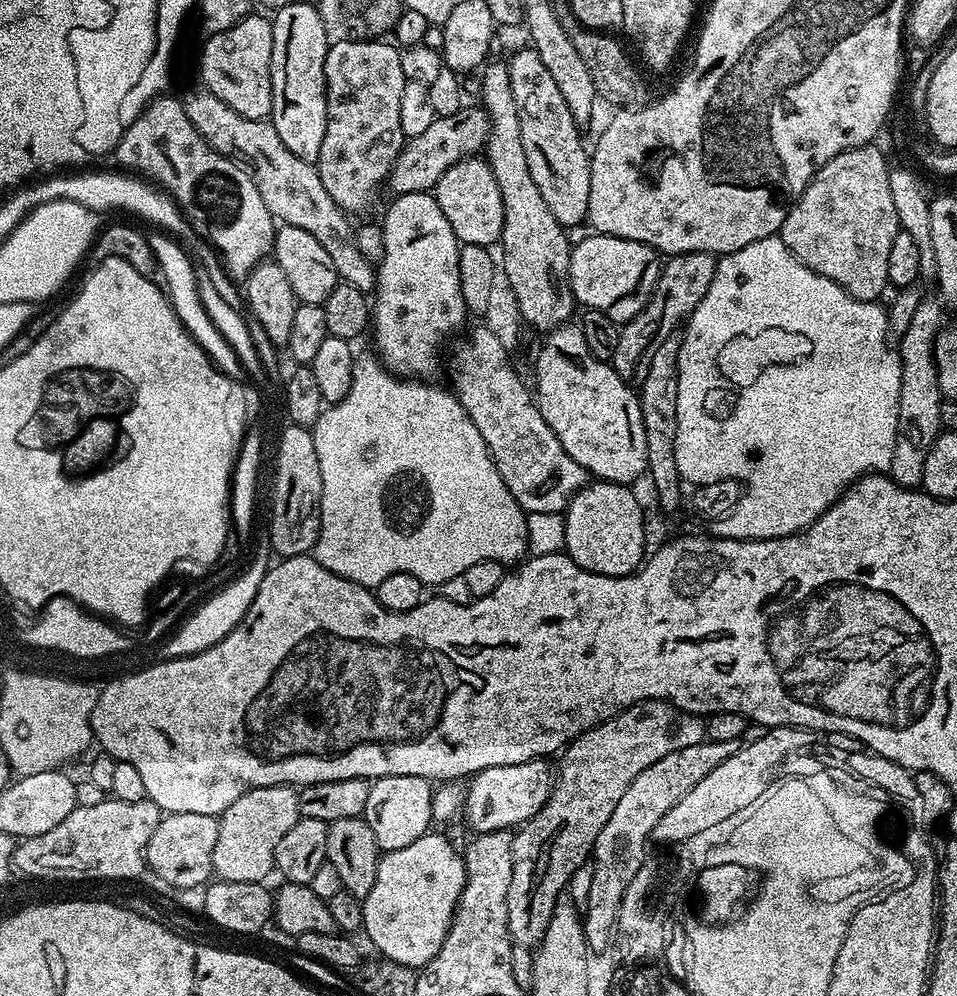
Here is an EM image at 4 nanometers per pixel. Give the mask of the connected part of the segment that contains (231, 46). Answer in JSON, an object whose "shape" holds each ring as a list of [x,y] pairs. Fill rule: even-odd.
{"shape":[[[249,14],[242,18],[230,30],[222,30],[222,34],[214,34],[203,42],[204,49],[200,52],[200,76],[203,87],[213,92],[230,110],[238,110],[242,118],[265,119],[272,111],[272,79],[270,78],[270,58],[274,50],[274,34],[271,19],[266,15]]]}

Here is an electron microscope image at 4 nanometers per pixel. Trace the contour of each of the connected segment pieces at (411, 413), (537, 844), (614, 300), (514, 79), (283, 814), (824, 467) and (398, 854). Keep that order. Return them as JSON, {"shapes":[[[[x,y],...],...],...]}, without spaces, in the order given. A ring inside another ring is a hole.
{"shapes":[[[[368,350],[355,357],[352,362],[352,381],[346,398],[337,404],[330,404],[320,413],[318,422],[311,429],[314,438],[314,450],[318,450],[318,470],[322,470],[322,498],[320,499],[320,539],[316,541],[314,555],[316,561],[326,570],[346,578],[350,582],[374,590],[378,582],[390,578],[390,574],[414,574],[425,586],[432,584],[448,584],[451,580],[459,581],[474,562],[493,560],[505,566],[515,565],[525,559],[528,552],[526,542],[526,513],[520,504],[506,490],[506,482],[502,482],[502,474],[494,466],[490,458],[490,450],[486,442],[482,442],[482,434],[478,434],[478,426],[466,414],[466,410],[451,391],[443,392],[435,388],[432,382],[420,378],[405,378],[384,367],[375,351]]],[[[643,700],[619,712],[614,718],[586,730],[567,744],[559,757],[560,769],[555,769],[548,801],[530,819],[519,825],[512,837],[512,869],[510,890],[506,894],[506,910],[508,933],[517,945],[531,949],[540,943],[546,934],[546,926],[550,926],[554,906],[565,895],[574,870],[578,870],[578,866],[589,859],[596,835],[602,826],[606,826],[610,814],[614,814],[614,806],[618,798],[626,794],[626,786],[630,786],[630,782],[634,782],[634,778],[638,778],[646,766],[654,766],[658,758],[666,758],[666,754],[674,754],[674,750],[694,746],[704,739],[706,724],[696,713],[684,712],[666,700]]],[[[591,235],[571,245],[568,279],[572,285],[572,294],[577,305],[606,312],[615,324],[623,326],[645,308],[656,288],[661,269],[658,260],[656,264],[658,253],[655,248],[642,242],[617,236]]],[[[525,46],[507,61],[510,90],[514,90],[514,106],[518,110],[518,126],[522,138],[522,150],[526,150],[526,166],[530,166],[530,178],[538,185],[542,199],[554,218],[565,230],[573,230],[588,218],[590,206],[589,149],[580,141],[581,125],[576,123],[554,74],[546,70],[535,48]]],[[[275,784],[265,788],[249,788],[230,806],[221,812],[218,826],[218,842],[214,842],[212,871],[226,882],[261,883],[264,875],[273,871],[276,847],[282,842],[286,830],[302,819],[300,798],[295,787]]],[[[779,235],[767,236],[758,242],[750,242],[750,246],[742,246],[742,250],[734,250],[728,255],[719,257],[714,270],[714,280],[710,282],[710,290],[706,290],[706,296],[702,298],[702,302],[696,304],[692,315],[686,321],[686,329],[682,332],[680,341],[680,349],[678,350],[678,406],[677,406],[677,430],[678,438],[674,442],[674,458],[678,462],[678,470],[681,477],[685,481],[689,480],[689,485],[709,484],[710,482],[718,482],[719,480],[738,480],[742,485],[740,493],[740,501],[738,506],[734,506],[732,515],[724,517],[722,521],[722,535],[725,540],[769,540],[770,538],[778,538],[781,534],[793,536],[796,532],[803,532],[809,528],[812,523],[822,515],[832,504],[835,504],[847,488],[852,487],[862,476],[869,474],[887,473],[890,466],[890,458],[894,458],[894,442],[898,434],[898,398],[902,390],[902,366],[900,365],[900,357],[895,351],[888,349],[888,340],[890,341],[890,329],[888,327],[888,314],[884,305],[879,302],[870,300],[856,300],[846,290],[842,290],[842,286],[838,286],[838,282],[830,282],[830,278],[826,278],[822,274],[818,274],[814,270],[810,270],[802,262],[798,262],[798,258],[794,258],[794,254],[786,246],[786,242],[780,240]]],[[[429,830],[418,842],[402,846],[402,850],[383,853],[378,874],[374,874],[374,886],[370,886],[370,894],[362,902],[363,935],[368,935],[369,942],[383,959],[402,962],[402,966],[417,970],[423,968],[442,950],[442,942],[446,942],[456,900],[467,877],[461,849],[456,849],[436,830]]]]}

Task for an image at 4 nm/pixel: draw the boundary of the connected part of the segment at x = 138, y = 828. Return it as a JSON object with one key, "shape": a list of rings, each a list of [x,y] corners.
{"shape":[[[106,798],[98,806],[77,806],[54,830],[23,837],[12,855],[13,869],[33,881],[42,879],[47,872],[52,876],[68,872],[72,880],[132,880],[146,872],[146,846],[161,815],[150,799],[118,802]]]}

